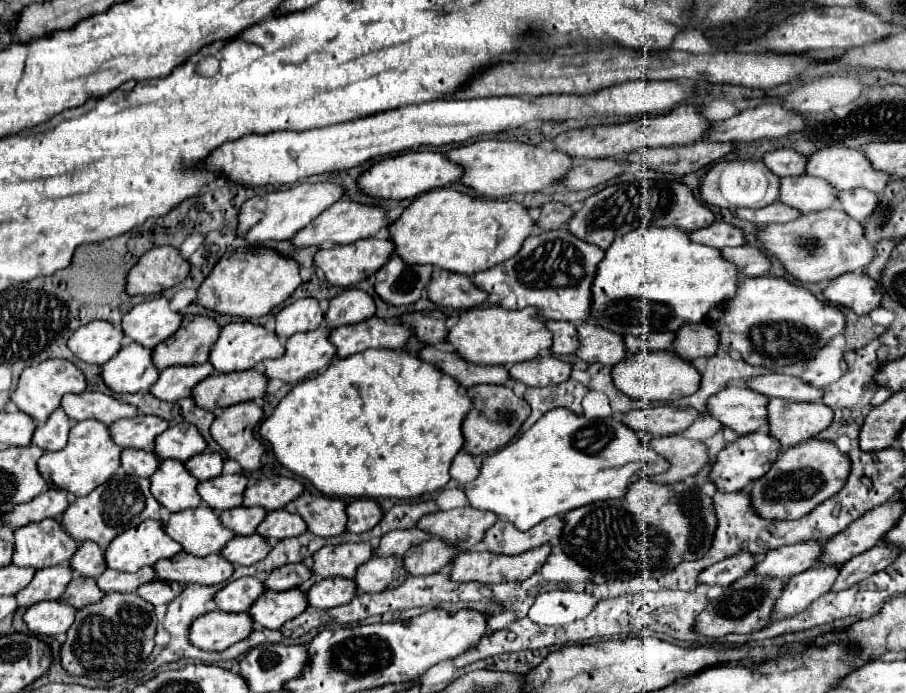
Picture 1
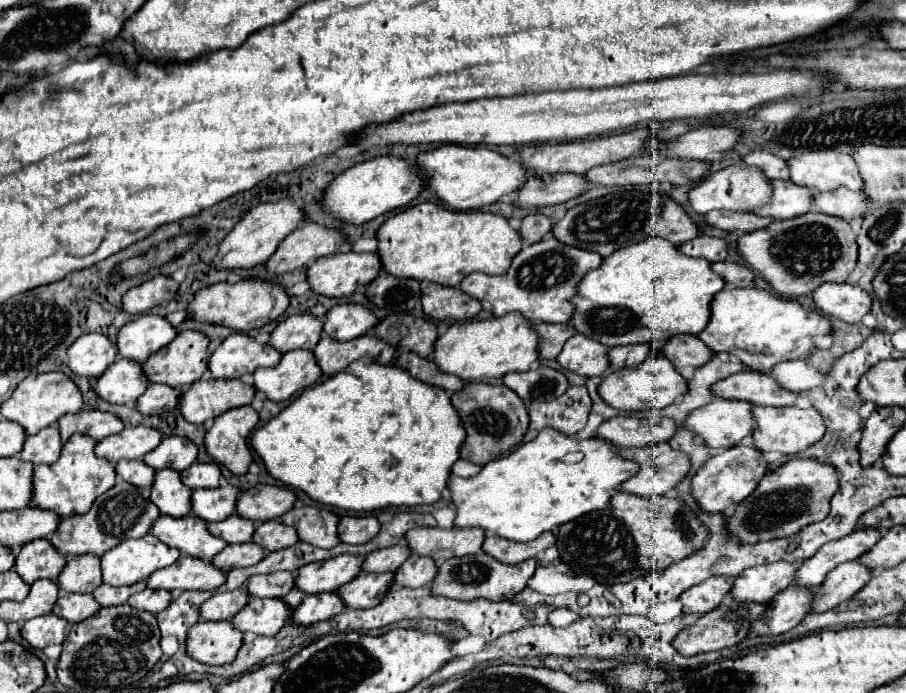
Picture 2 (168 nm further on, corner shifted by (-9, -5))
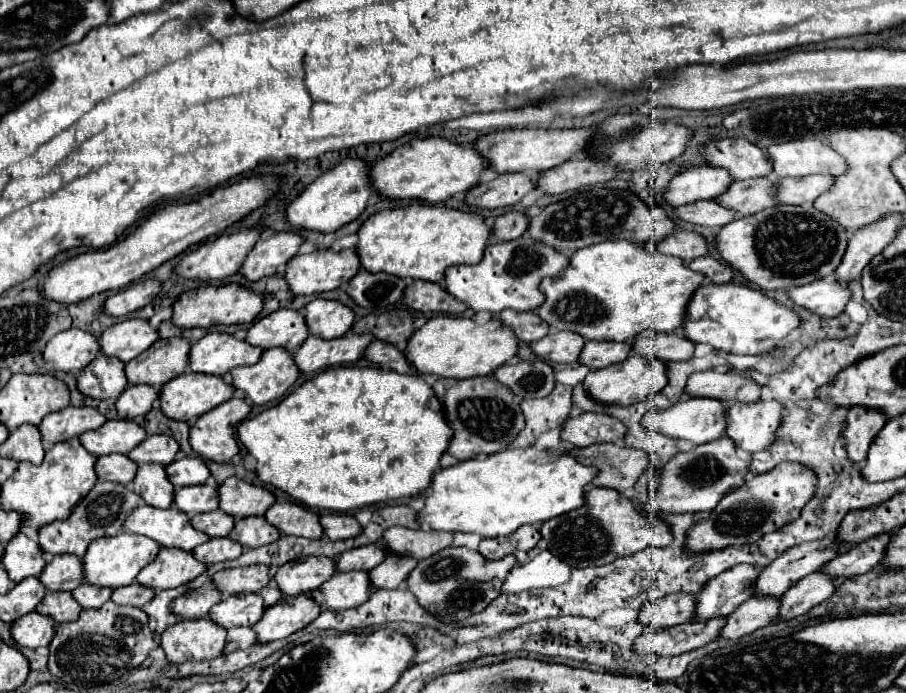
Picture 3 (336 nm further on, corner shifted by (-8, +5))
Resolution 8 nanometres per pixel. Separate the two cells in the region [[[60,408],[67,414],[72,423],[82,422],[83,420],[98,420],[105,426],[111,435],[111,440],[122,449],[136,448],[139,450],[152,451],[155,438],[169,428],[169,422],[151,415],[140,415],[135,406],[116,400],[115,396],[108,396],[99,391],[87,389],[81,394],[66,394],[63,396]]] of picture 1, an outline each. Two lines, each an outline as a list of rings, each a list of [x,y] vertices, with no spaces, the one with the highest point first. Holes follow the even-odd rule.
[[[89,389],[81,394],[64,395],[60,408],[72,423],[94,419],[108,427],[116,420],[129,419],[138,413],[135,406],[116,400],[115,396]]]
[[[140,415],[116,420],[108,427],[111,440],[122,449],[136,448],[152,451],[155,438],[169,428],[169,422],[151,415]]]

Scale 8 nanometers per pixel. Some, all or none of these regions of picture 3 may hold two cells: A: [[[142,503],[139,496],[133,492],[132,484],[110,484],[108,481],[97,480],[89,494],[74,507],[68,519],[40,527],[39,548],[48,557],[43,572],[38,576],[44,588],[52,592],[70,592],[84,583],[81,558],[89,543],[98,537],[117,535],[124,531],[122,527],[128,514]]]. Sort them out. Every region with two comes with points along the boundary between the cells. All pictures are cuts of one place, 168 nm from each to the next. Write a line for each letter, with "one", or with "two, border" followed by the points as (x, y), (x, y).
A: two, border (48, 557), (60, 553), (70, 553), (80, 558)

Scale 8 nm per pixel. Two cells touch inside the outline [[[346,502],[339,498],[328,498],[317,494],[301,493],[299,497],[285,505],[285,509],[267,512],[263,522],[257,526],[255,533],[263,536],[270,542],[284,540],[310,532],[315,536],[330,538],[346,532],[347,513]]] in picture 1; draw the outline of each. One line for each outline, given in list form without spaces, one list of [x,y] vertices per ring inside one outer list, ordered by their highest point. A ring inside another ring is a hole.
[[[301,493],[285,505],[289,513],[301,515],[307,523],[307,530],[315,536],[330,538],[346,532],[346,502],[339,498],[328,498],[317,494]]]
[[[285,509],[267,512],[263,522],[257,526],[255,533],[270,542],[284,540],[308,532],[305,519],[299,514],[289,513]]]

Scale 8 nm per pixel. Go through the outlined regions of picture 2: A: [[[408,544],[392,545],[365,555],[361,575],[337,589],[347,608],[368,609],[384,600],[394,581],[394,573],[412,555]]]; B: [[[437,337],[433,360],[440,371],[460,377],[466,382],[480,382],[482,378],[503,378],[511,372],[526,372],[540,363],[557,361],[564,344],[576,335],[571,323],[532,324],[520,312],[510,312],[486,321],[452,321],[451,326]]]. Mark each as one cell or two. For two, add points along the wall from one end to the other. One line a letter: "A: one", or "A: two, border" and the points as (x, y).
A: two, border (362, 572), (390, 571), (393, 573)
B: two, border (533, 324), (532, 327), (539, 336), (538, 348), (542, 361)

